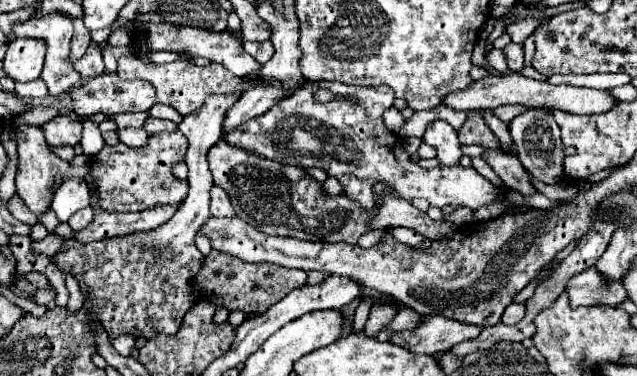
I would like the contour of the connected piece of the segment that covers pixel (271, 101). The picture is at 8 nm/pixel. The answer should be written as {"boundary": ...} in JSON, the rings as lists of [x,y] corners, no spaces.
{"boundary":[[[279,83],[255,85],[255,89],[249,89],[247,93],[243,93],[241,99],[231,109],[227,109],[225,119],[223,119],[223,137],[227,133],[243,127],[249,119],[263,115],[281,99],[283,99],[283,93],[281,93]]]}

